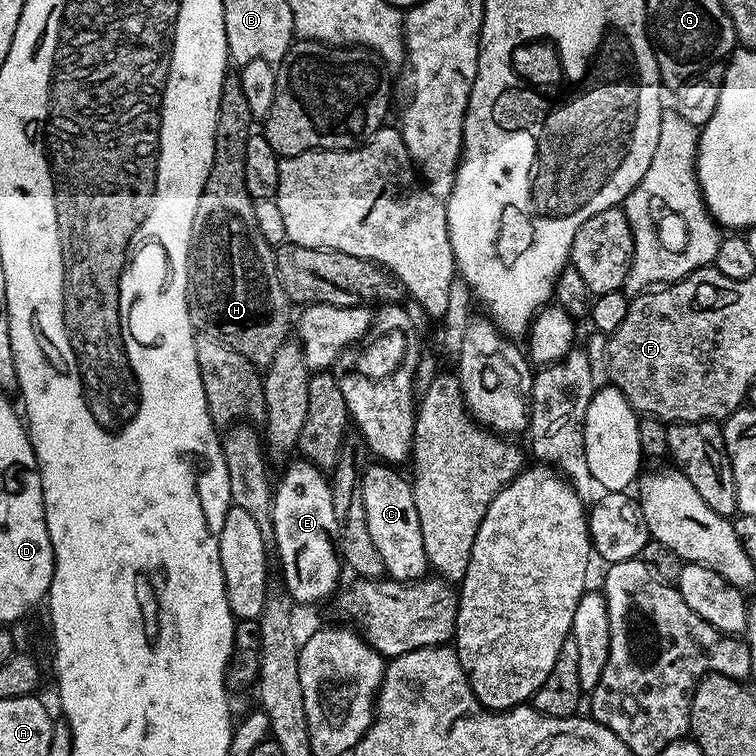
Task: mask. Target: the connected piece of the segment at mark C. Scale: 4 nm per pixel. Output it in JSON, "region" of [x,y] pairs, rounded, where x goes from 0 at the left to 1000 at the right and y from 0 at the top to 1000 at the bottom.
{"region":[[[492,611],[476,627],[479,643],[479,669],[484,669],[484,690],[489,700],[489,713],[505,738],[509,758],[517,766],[530,770],[560,767],[567,761],[569,747],[563,738],[563,722],[558,718],[558,690],[553,690],[553,669],[548,664],[545,643],[520,615]]]}

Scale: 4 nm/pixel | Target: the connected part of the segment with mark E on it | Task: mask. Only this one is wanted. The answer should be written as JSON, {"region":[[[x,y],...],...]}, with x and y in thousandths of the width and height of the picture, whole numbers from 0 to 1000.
{"region":[[[392,606],[392,610],[370,630],[370,642],[364,642],[360,653],[360,688],[362,701],[362,730],[370,734],[370,754],[376,759],[373,771],[381,779],[388,795],[397,799],[418,799],[429,794],[439,782],[446,782],[444,771],[452,758],[450,729],[444,721],[447,690],[442,685],[442,659],[435,631],[421,616],[407,608]]]}

